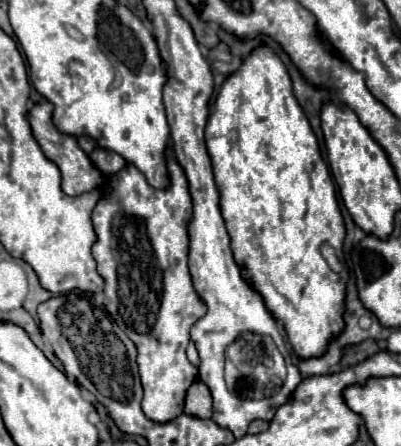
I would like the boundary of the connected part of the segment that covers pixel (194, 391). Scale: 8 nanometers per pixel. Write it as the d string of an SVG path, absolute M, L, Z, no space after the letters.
M195 381L189 387L187 397L185 397L185 409L183 411L187 415L195 415L195 417L209 417L211 395L209 395L209 389L201 381Z

